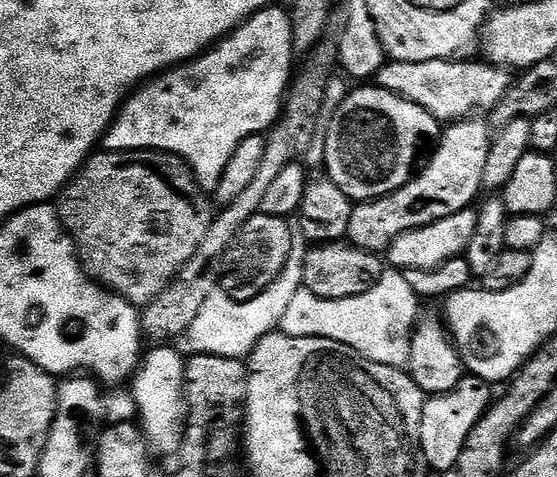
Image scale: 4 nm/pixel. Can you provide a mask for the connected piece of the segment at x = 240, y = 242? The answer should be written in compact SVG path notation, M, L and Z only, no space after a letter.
M259 212L244 224L244 228L240 228L236 240L232 240L228 252L224 252L222 261L220 289L229 298L237 302L252 300L260 296L276 276L280 276L284 264L288 264L288 252L292 252L292 226L288 223L285 217Z

